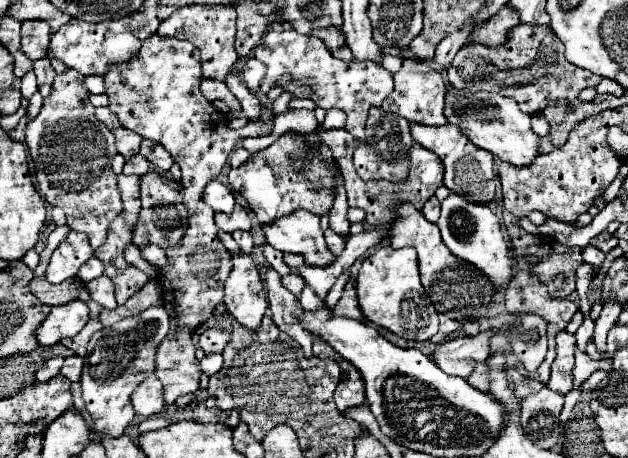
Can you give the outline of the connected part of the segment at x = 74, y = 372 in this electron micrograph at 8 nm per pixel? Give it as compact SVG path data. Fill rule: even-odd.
M67 356L67 358L65 358L65 364L63 364L63 368L61 368L61 374L63 374L67 380L75 382L75 380L81 378L81 370L83 370L83 358L81 358L81 356Z

